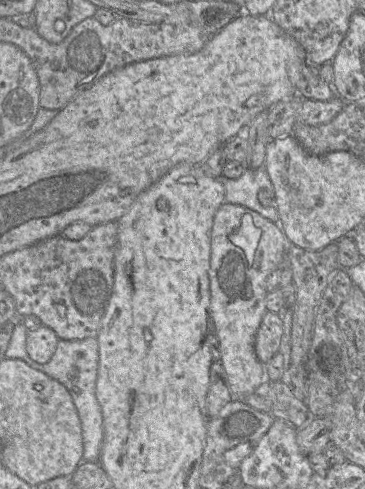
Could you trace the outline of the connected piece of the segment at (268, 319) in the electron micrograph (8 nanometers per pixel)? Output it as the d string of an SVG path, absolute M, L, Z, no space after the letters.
M265 312L255 338L255 354L266 364L279 350L283 335L283 322L280 314Z

